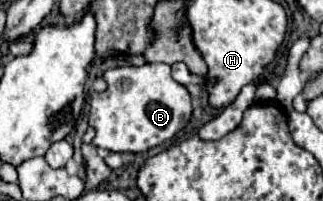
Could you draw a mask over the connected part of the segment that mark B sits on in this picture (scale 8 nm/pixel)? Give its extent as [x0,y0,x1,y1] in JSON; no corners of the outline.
[90,64,192,152]

